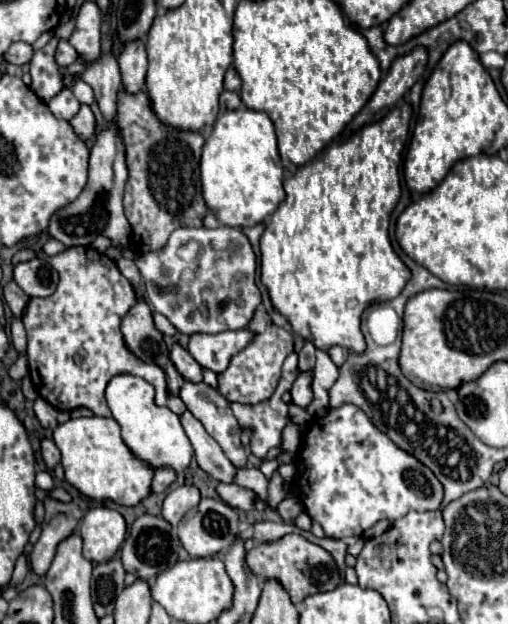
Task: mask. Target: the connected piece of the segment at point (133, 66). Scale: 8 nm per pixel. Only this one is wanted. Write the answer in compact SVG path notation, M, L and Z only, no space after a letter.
M144 40L126 44L124 52L118 58L118 64L120 64L120 72L122 72L124 92L142 92L144 82L146 82L146 72L148 72Z

